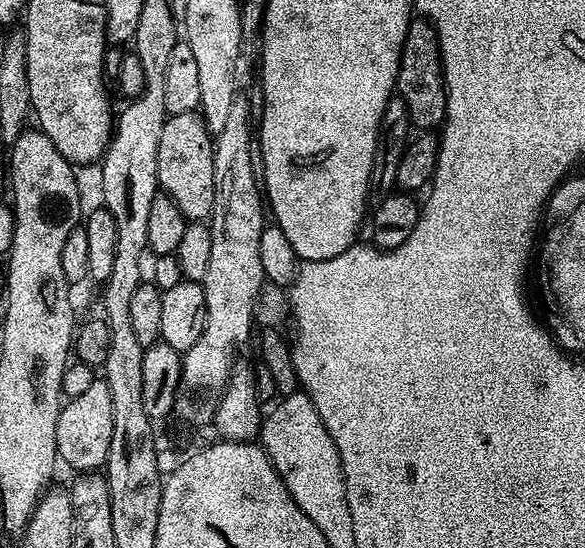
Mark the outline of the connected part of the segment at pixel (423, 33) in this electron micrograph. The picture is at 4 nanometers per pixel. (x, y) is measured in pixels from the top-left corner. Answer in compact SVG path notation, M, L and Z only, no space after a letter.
M411 20L408 35L404 35L396 93L406 104L411 126L415 130L434 131L446 120L446 84L442 78L442 56L438 36L429 20Z

